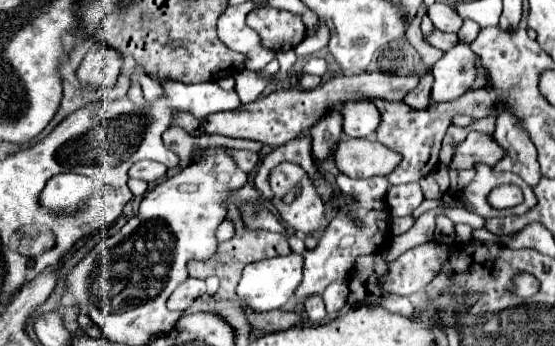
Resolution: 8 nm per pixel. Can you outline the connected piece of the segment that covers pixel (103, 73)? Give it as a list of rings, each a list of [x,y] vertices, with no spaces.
[[[96,43],[86,53],[80,69],[76,71],[76,77],[84,87],[110,89],[118,81],[120,67],[122,67],[122,57],[118,57],[118,51],[102,43]]]

